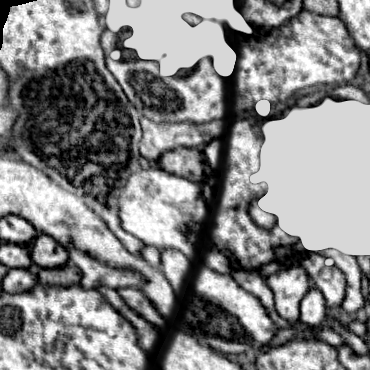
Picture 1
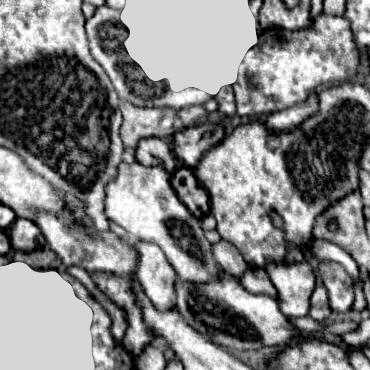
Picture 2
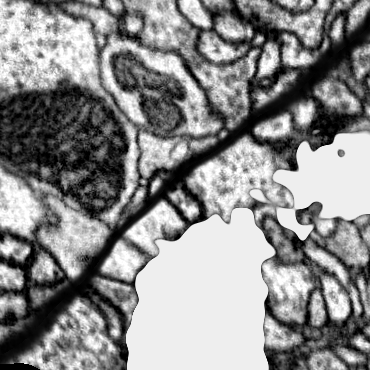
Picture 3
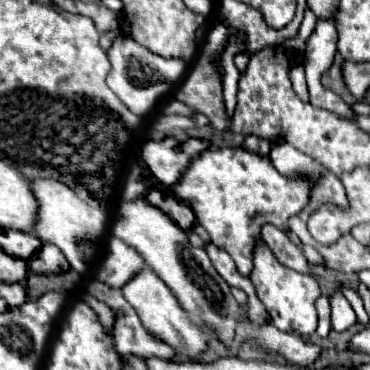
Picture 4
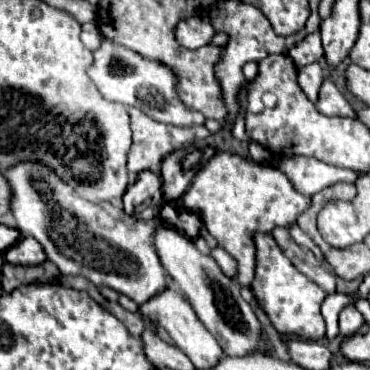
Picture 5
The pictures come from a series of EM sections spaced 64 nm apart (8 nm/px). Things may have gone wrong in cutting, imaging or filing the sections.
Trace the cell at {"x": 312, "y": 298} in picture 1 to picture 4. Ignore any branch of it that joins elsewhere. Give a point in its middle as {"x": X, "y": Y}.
{"x": 323, "y": 304}

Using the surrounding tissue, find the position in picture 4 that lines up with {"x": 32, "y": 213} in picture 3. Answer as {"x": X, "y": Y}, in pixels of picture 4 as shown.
{"x": 37, "y": 207}

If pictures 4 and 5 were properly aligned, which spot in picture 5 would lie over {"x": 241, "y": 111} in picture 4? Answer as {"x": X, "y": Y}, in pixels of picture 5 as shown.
{"x": 250, "y": 115}

